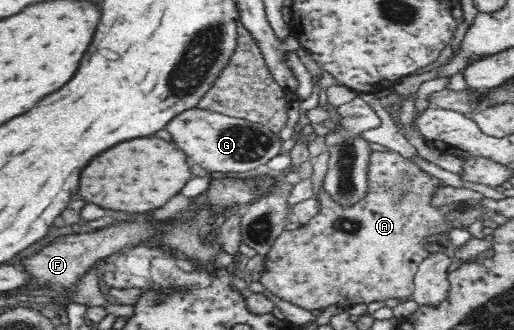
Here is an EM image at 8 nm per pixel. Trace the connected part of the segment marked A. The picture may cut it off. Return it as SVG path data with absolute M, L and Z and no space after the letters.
M373 151L368 162L367 194L363 200L340 206L331 200L330 194L321 190L317 192L320 211L308 220L308 224L297 230L284 231L271 250L264 255L264 270L260 282L266 290L287 302L297 304L305 310L327 308L331 304L348 309L354 304L386 301L388 298L405 300L414 291L414 276L418 266L432 252L423 249L427 242L439 242L444 250L447 232L455 230L451 222L445 222L444 215L451 210L467 208L469 201L463 200L435 208L431 196L435 188L443 188L442 182L432 174L421 171L415 160L403 159L399 153L391 151Z

